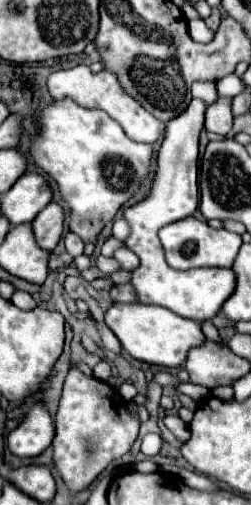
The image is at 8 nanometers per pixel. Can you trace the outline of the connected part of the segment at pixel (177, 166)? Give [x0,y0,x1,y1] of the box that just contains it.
[124,99,234,321]

